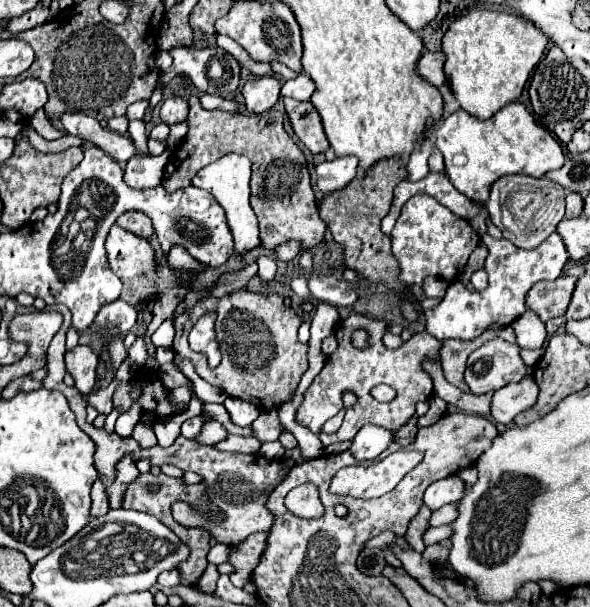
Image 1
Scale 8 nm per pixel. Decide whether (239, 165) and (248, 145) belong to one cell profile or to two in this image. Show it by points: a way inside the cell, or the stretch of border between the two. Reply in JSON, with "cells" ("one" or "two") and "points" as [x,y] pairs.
{"cells":"two","points":[[192,185],[192,178],[204,166],[219,160],[222,156],[231,153],[247,156],[251,160],[251,205],[259,222],[261,242]]}

